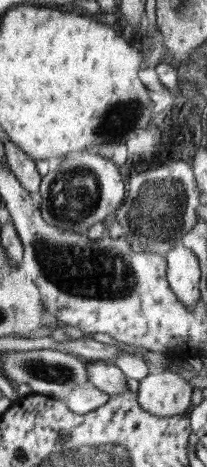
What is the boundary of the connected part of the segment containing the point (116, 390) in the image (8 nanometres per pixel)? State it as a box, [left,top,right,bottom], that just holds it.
[86,362,127,396]

